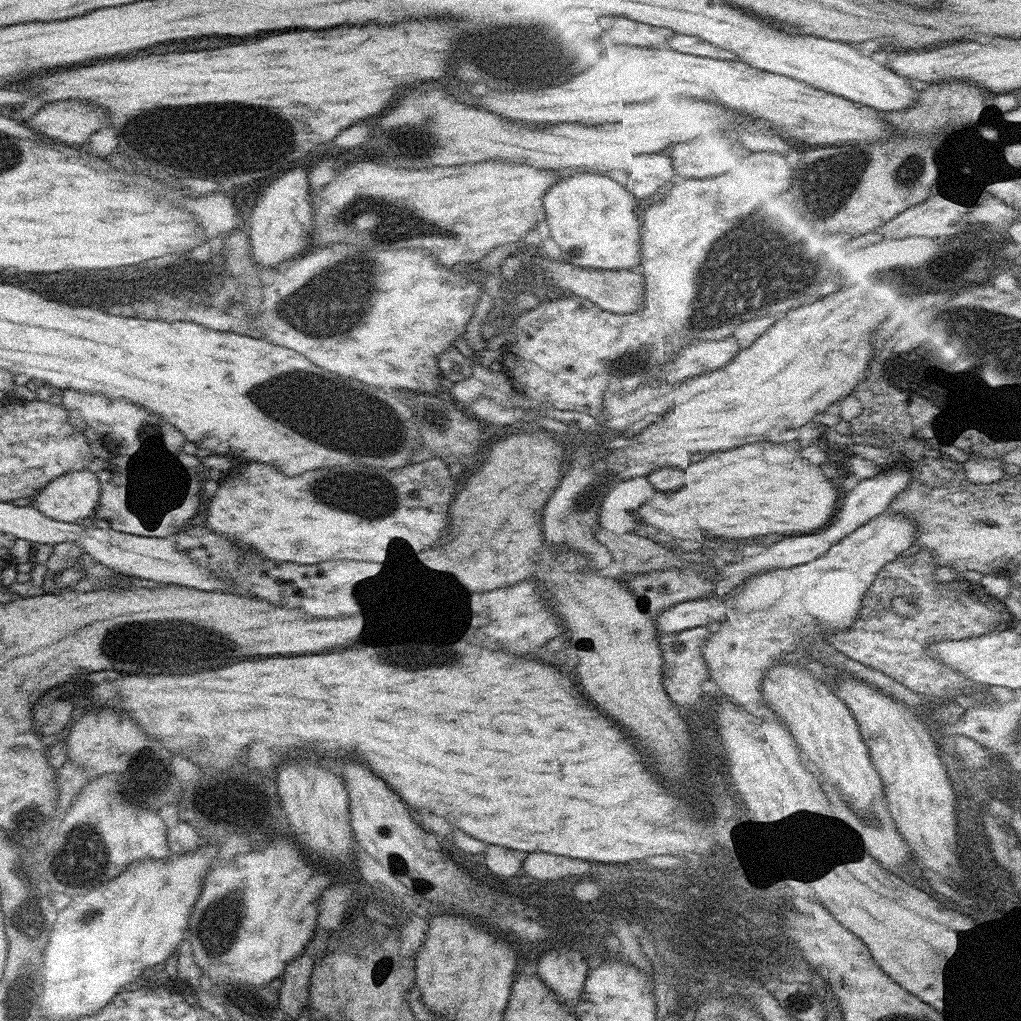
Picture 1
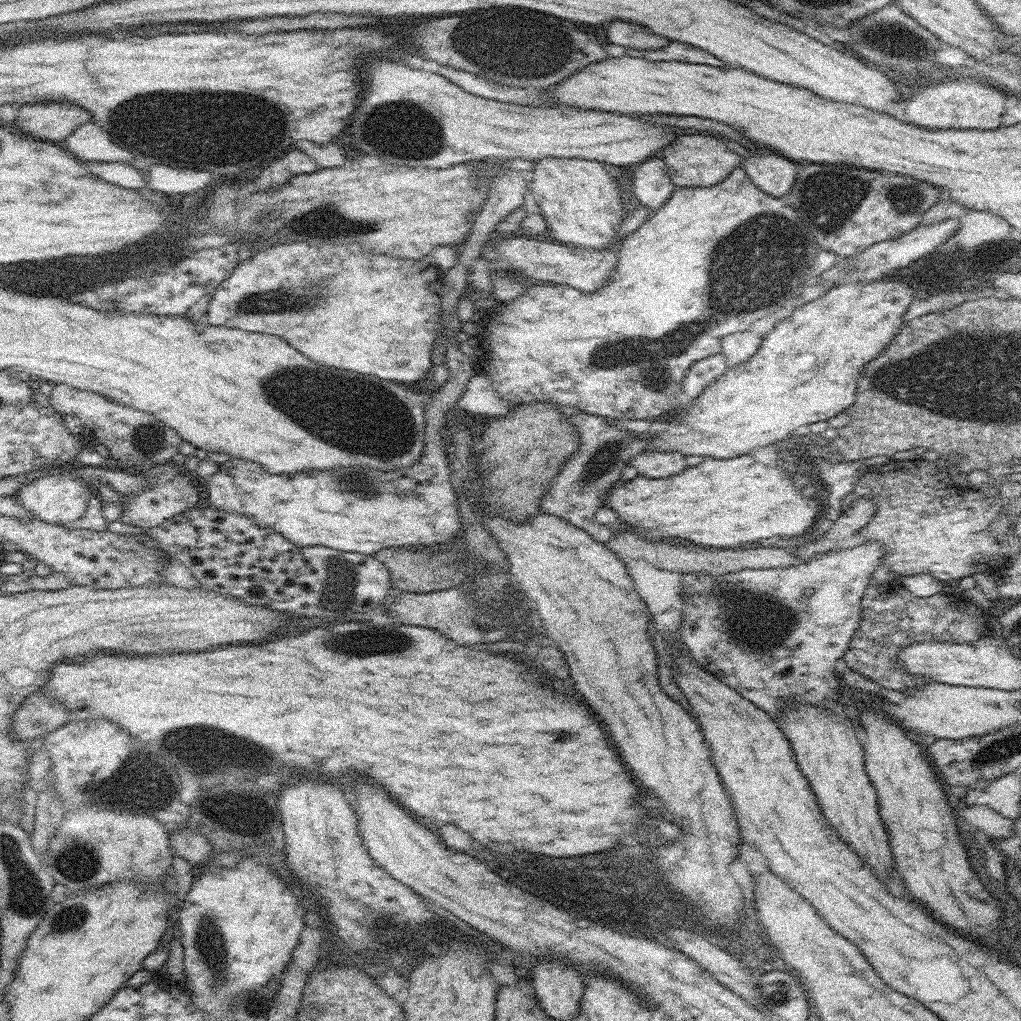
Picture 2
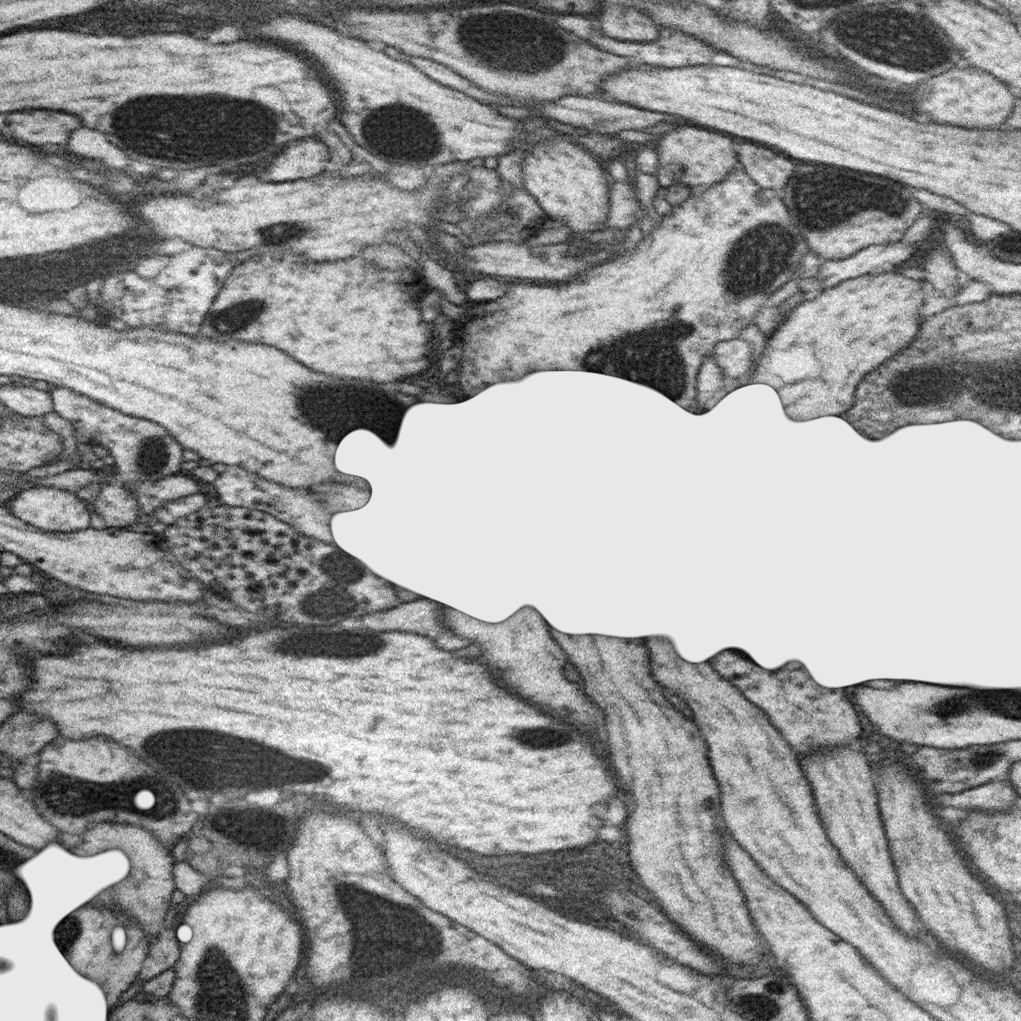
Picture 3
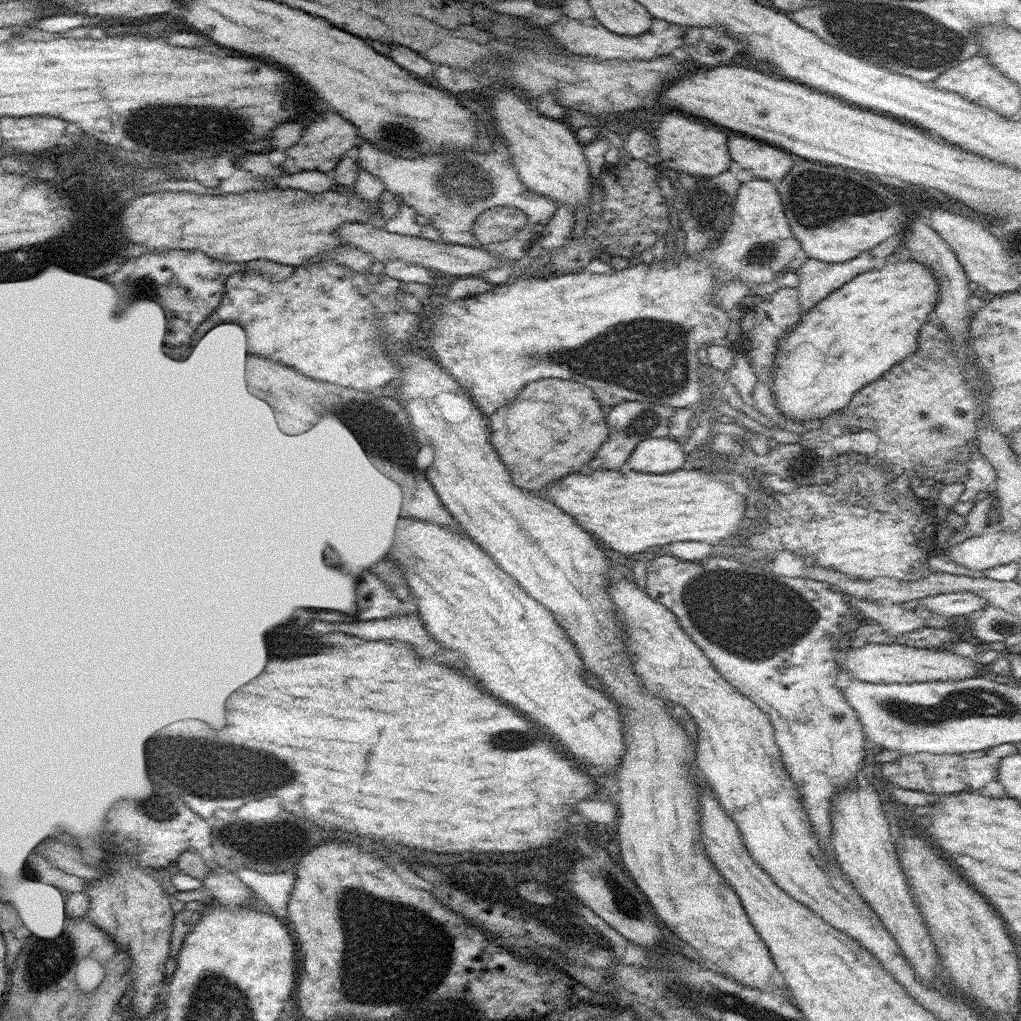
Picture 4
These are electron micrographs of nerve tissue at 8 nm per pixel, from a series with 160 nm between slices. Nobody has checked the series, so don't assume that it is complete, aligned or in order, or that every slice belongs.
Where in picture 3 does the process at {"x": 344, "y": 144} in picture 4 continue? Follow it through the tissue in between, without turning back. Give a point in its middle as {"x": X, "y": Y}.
{"x": 304, "y": 159}

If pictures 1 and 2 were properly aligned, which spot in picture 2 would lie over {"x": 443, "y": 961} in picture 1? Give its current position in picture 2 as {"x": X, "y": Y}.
{"x": 435, "y": 948}

